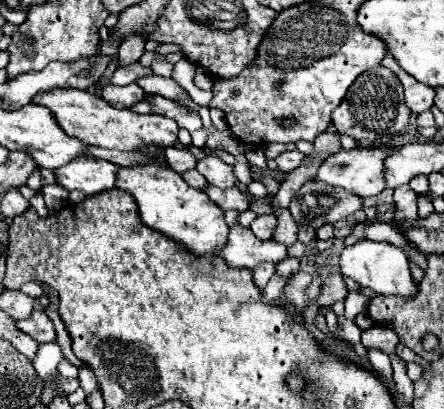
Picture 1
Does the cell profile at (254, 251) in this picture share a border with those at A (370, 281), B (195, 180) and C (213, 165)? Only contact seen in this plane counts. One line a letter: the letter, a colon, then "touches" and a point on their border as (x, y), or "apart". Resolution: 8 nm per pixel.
A: apart
B: apart
C: apart

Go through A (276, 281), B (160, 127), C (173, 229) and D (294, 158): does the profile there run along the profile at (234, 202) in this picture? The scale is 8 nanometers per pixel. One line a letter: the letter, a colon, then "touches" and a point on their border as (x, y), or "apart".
A: apart
B: apart
C: touches (214, 202)
D: apart

